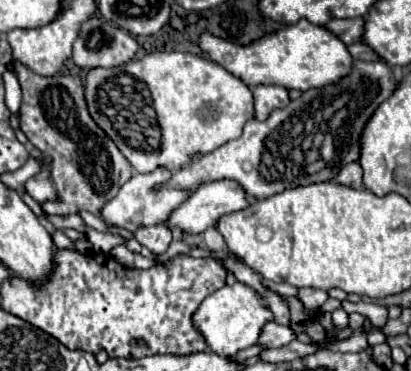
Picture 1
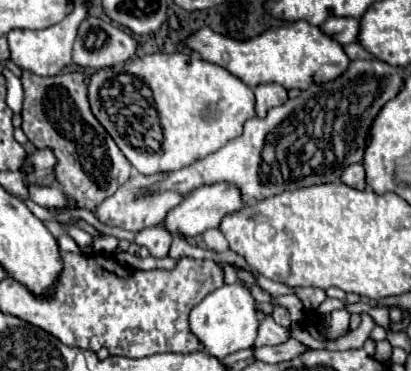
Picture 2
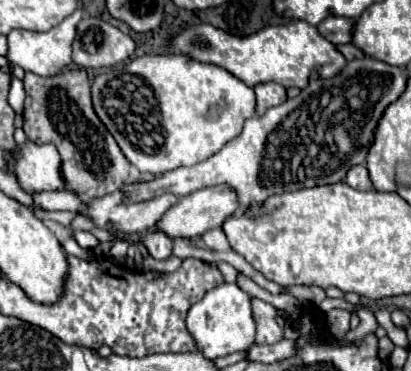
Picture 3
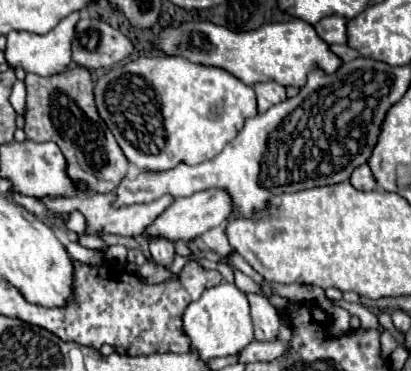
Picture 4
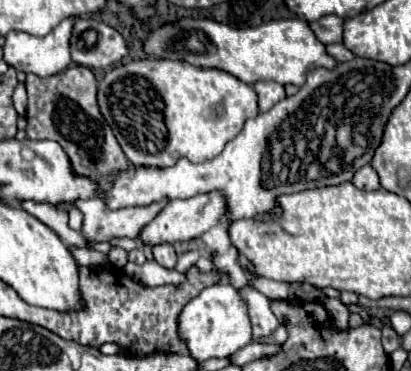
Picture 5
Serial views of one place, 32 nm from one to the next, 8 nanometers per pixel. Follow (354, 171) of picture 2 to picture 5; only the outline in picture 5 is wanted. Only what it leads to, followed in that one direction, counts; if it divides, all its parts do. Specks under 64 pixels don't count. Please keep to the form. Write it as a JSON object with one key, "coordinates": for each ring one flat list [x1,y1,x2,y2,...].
{"coordinates":[[366,164,362,166,360,170,356,170,354,178,352,178,352,184,360,190,378,190,380,184,378,184,378,176,376,172,372,172,372,166]]}

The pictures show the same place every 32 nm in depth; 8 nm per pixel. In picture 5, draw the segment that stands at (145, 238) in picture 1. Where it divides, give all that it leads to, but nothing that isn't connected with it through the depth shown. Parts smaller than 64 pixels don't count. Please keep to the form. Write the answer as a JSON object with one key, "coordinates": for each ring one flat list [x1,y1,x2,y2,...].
{"coordinates":[[154,244,152,246,152,254,154,254,154,260,158,264,162,264,164,268,174,268,176,264,176,250,172,244]]}

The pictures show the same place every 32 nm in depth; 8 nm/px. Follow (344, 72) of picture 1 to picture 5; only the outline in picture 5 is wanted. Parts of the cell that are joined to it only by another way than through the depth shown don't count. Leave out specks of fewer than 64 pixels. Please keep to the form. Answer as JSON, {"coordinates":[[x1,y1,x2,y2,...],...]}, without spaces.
{"coordinates":[[184,18,178,24,166,24,154,30,144,50,154,58,182,58,194,66,218,68,230,72,244,84,258,80,274,80,278,84,302,86,306,74,316,68,336,68,336,58,326,52,326,46,316,38,310,24,302,18,272,20,256,28,230,28,214,20,192,20]]}

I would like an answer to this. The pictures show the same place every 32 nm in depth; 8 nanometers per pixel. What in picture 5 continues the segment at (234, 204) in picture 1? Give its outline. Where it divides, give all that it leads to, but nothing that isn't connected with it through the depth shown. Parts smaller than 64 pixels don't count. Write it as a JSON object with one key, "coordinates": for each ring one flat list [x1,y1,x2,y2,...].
{"coordinates":[[206,192,206,194,196,194,192,198,186,200,170,200,168,206,150,222,142,228,140,238,142,242,146,242,148,246,152,244,160,244,160,242,186,242,186,240,194,240,198,236,202,236,206,230,210,230,212,226,220,224,224,218,228,216,228,204,226,198,220,192]]}

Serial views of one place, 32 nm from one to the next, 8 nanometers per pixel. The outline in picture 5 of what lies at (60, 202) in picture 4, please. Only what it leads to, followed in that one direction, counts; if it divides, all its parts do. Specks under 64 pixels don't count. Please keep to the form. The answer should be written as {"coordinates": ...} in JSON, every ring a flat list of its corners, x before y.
{"coordinates":[[94,196,88,200,74,200,74,204,60,202,56,204,56,208,58,210,78,208,84,214,82,236,86,240,108,242,114,236,136,238,142,232,142,228,162,212,166,204,168,204,168,198,162,198,160,202,154,202,148,206,130,206,130,208,110,210,106,204,106,198]]}

